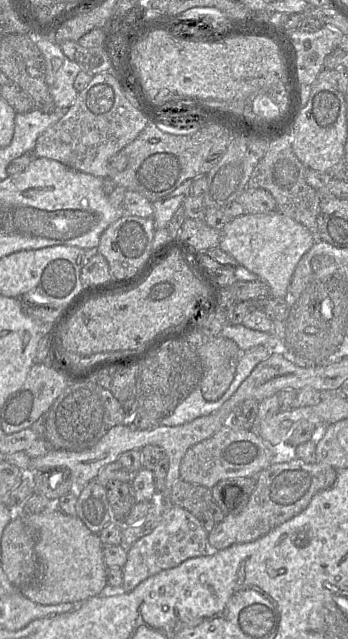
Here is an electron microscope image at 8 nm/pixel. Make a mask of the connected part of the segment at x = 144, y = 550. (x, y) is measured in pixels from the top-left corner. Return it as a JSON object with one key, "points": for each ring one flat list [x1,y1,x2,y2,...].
{"points":[[168,506,160,523,149,534,141,537,127,548,127,561,122,568,122,588,134,590,142,581,187,559,209,554,208,533,200,521,189,511,179,506]]}

